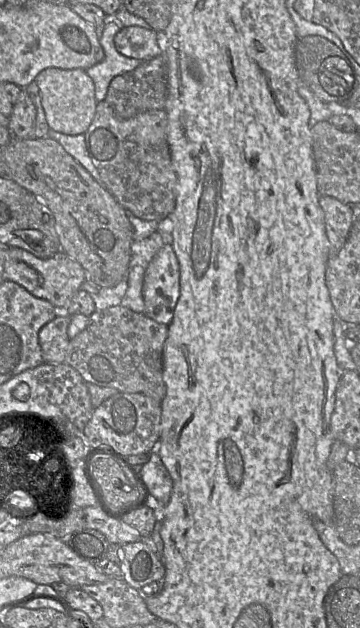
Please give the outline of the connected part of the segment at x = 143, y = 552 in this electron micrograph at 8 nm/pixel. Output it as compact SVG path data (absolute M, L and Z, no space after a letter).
M141 541L121 545L120 568L124 580L136 590L151 582L161 582L165 576L161 558Z

